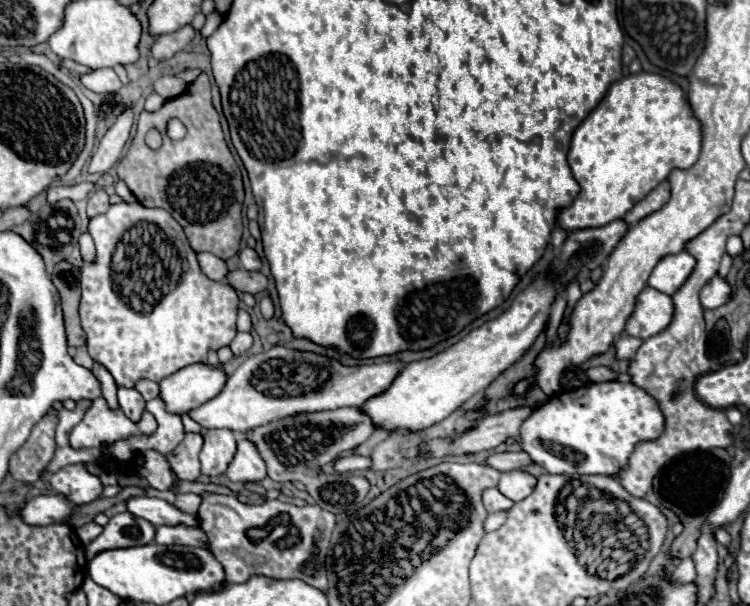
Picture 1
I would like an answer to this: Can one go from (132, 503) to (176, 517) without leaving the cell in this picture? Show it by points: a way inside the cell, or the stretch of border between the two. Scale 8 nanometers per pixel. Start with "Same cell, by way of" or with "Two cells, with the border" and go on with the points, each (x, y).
Same cell, by way of (165, 509)

